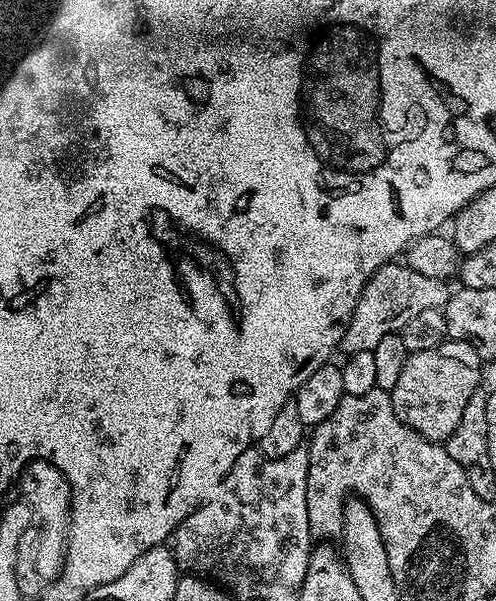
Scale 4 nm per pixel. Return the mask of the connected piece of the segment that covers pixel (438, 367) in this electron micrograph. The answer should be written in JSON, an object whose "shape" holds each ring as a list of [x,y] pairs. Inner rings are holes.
{"shape":[[[451,341],[445,349],[410,352],[397,385],[393,385],[390,391],[397,417],[409,425],[409,429],[421,433],[421,437],[434,443],[443,443],[461,422],[461,413],[465,413],[469,397],[480,390],[479,366],[479,354],[468,343]]]}

